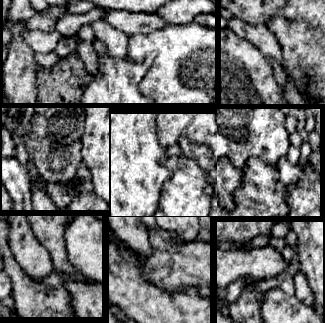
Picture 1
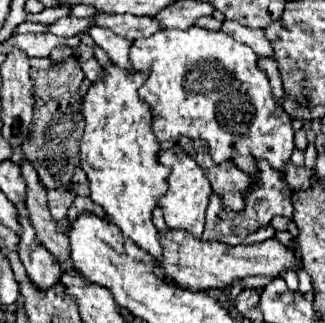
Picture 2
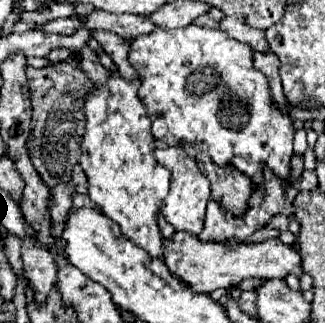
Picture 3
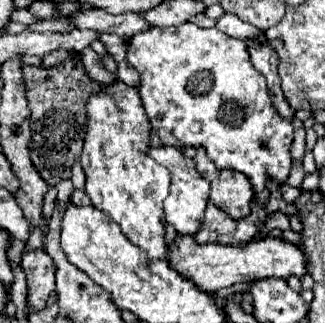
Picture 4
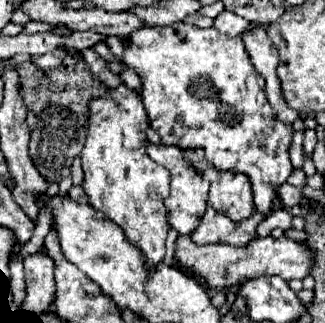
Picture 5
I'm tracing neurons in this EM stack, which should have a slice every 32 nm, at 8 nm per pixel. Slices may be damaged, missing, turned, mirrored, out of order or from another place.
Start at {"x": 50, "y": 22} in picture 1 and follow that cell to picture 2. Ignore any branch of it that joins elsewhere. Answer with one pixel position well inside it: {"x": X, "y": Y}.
{"x": 25, "y": 28}

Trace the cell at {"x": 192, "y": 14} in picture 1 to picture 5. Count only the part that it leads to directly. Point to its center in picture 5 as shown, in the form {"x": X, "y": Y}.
{"x": 169, "y": 11}

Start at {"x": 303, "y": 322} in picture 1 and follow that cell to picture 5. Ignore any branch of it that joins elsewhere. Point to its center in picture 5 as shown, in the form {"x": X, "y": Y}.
{"x": 269, "y": 298}

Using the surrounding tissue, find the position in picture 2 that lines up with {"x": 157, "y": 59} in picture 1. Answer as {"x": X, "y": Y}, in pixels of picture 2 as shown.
{"x": 159, "y": 64}

